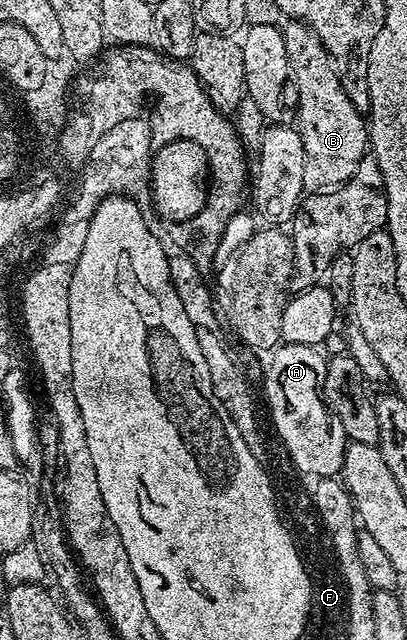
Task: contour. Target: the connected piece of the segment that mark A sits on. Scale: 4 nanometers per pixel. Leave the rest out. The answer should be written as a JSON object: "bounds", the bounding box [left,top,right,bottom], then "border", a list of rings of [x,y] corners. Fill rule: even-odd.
{"bounds":[262,344,346,479],"border":[[[281,344],[271,354],[272,362],[267,362],[266,372],[262,382],[264,393],[268,396],[266,406],[270,414],[270,421],[276,424],[274,433],[289,449],[293,466],[304,473],[309,473],[312,479],[321,477],[336,477],[344,462],[344,447],[346,438],[342,431],[342,423],[328,408],[324,400],[324,384],[326,383],[326,367],[328,366],[325,354],[314,345]]]}

